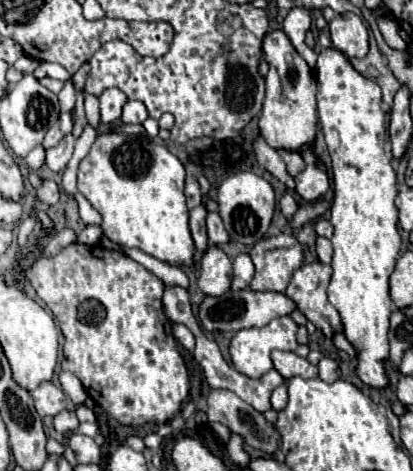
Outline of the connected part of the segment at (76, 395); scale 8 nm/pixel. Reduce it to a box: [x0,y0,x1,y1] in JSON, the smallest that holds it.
[60,373,88,405]

